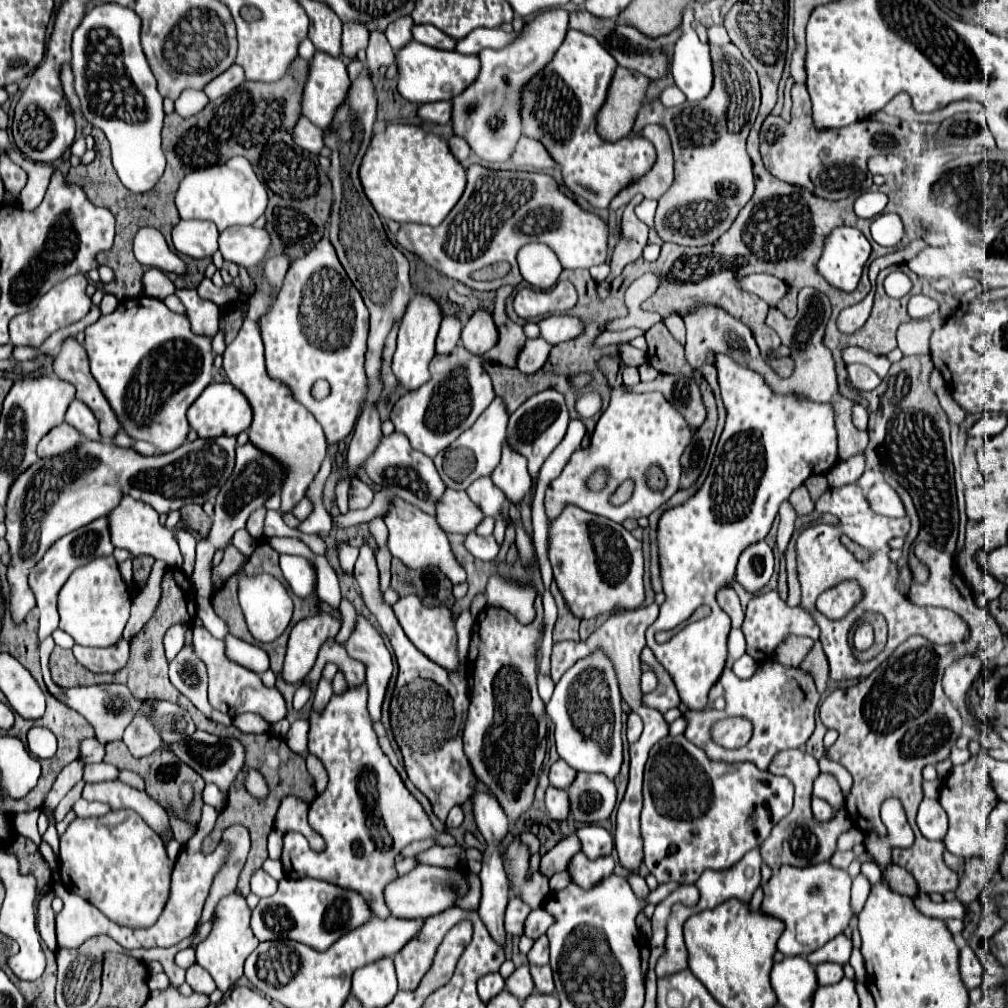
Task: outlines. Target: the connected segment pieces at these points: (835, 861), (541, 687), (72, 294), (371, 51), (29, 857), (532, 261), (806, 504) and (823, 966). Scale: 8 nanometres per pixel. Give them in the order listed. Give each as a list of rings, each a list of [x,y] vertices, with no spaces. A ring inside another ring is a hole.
[[[836,851],[830,857],[830,865],[832,867],[840,867],[840,869],[848,869],[848,865],[852,863],[852,859],[854,859],[854,853],[852,851]]]
[[[538,671],[538,693],[540,693],[540,697],[544,703],[550,701],[552,691],[554,691],[554,681],[552,681],[552,677],[550,677],[550,675],[542,675],[542,673]]]
[[[78,273],[78,275],[72,275],[68,279],[64,279],[62,283],[54,285],[40,301],[34,309],[14,317],[10,321],[10,341],[12,345],[28,345],[28,347],[40,347],[46,337],[50,337],[54,331],[74,323],[74,321],[80,321],[92,307],[90,303],[90,297],[86,295],[86,285],[88,285],[88,279],[86,275]]]
[[[372,31],[370,33],[370,43],[366,49],[366,69],[370,69],[370,75],[374,77],[378,67],[382,63],[394,63],[394,51],[386,39],[386,35],[382,31]]]
[[[16,837],[16,843],[10,843],[6,847],[6,851],[16,855],[22,875],[34,875],[36,877],[40,895],[46,893],[46,887],[52,887],[52,873],[48,869],[48,863],[40,857],[40,851],[36,849],[36,845],[30,839]]]
[[[542,243],[524,245],[518,251],[518,265],[524,281],[542,291],[550,289],[558,281],[558,275],[562,271],[562,265],[554,251]]]
[[[800,485],[798,489],[794,489],[788,503],[794,507],[796,515],[810,515],[814,511],[814,501],[810,499],[806,485]]]
[[[820,963],[816,965],[816,979],[818,985],[834,985],[844,977],[842,965],[838,963]]]

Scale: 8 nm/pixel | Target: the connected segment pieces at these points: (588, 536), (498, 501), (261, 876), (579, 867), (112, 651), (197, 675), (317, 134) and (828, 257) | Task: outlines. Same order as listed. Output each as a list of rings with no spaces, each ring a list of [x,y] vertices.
[[[564,505],[560,517],[548,523],[548,557],[554,569],[554,581],[566,601],[566,607],[578,619],[596,619],[616,609],[636,609],[644,601],[644,565],[640,541],[634,539],[620,523],[592,515],[576,505]]]
[[[480,477],[466,489],[466,493],[482,509],[484,515],[492,515],[492,517],[498,515],[498,511],[502,509],[502,503],[506,501],[506,497],[502,497],[502,491],[496,489],[490,477]]]
[[[264,869],[254,871],[254,875],[250,879],[252,893],[256,893],[258,897],[270,897],[276,893],[276,887],[278,887],[278,881],[272,879]]]
[[[576,853],[568,861],[570,881],[582,889],[594,887],[598,881],[606,879],[612,871],[614,871],[614,859],[610,855],[598,857],[598,859],[588,859],[584,853]]]
[[[120,637],[118,643],[110,647],[92,649],[92,647],[74,645],[72,651],[76,661],[92,673],[116,673],[128,661],[128,641],[124,637]]]
[[[192,631],[186,634],[184,649],[170,661],[170,681],[206,717],[212,717],[214,709],[210,707],[206,697],[206,665],[196,657],[190,644],[192,644]]]
[[[300,117],[294,125],[294,133],[292,139],[296,145],[300,145],[302,149],[310,151],[310,153],[318,153],[324,147],[322,141],[322,129],[318,129],[314,123],[310,123],[306,117]]]
[[[836,227],[824,239],[816,271],[836,289],[852,293],[870,257],[870,243],[856,227]]]

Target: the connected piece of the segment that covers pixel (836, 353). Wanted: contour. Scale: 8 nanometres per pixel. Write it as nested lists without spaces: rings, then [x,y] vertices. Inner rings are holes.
[[[908,273],[908,277],[912,279],[914,287],[912,291],[902,297],[902,299],[890,299],[886,293],[884,293],[884,287],[882,287],[882,281],[884,277],[878,277],[878,287],[876,287],[876,297],[874,297],[874,309],[868,317],[868,321],[864,323],[862,329],[858,329],[858,333],[852,333],[852,335],[834,335],[834,317],[830,317],[830,321],[826,323],[826,333],[824,333],[824,345],[832,351],[832,357],[834,357],[834,363],[836,363],[836,375],[838,375],[838,385],[840,385],[840,393],[844,393],[848,387],[848,377],[846,377],[846,367],[842,363],[842,357],[840,357],[840,351],[848,345],[856,345],[856,347],[862,347],[870,353],[876,353],[876,355],[888,355],[892,349],[896,349],[896,329],[900,323],[904,321],[910,321],[910,317],[906,317],[906,303],[912,295],[918,293],[918,275],[914,273]]]

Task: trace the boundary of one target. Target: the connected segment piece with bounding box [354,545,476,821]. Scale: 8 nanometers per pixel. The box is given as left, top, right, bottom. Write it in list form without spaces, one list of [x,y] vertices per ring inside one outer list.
[[[368,545],[360,549],[360,557],[354,567],[354,577],[360,585],[366,607],[378,619],[382,631],[386,633],[394,649],[394,657],[398,663],[398,677],[390,701],[390,727],[394,733],[394,741],[402,751],[404,769],[410,781],[430,799],[434,813],[444,821],[454,805],[462,805],[472,797],[476,787],[476,777],[462,751],[462,733],[470,705],[466,673],[462,667],[456,671],[442,669],[438,663],[430,661],[408,641],[398,619],[394,617],[392,607],[382,603],[376,553]]]

